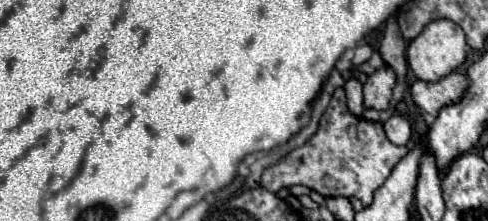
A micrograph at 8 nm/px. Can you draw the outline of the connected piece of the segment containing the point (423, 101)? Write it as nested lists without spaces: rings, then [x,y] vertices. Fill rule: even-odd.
[[[453,71],[437,83],[415,81],[411,85],[411,95],[419,109],[423,109],[431,117],[437,117],[443,107],[459,103],[463,99],[467,87],[469,87],[467,75]]]

